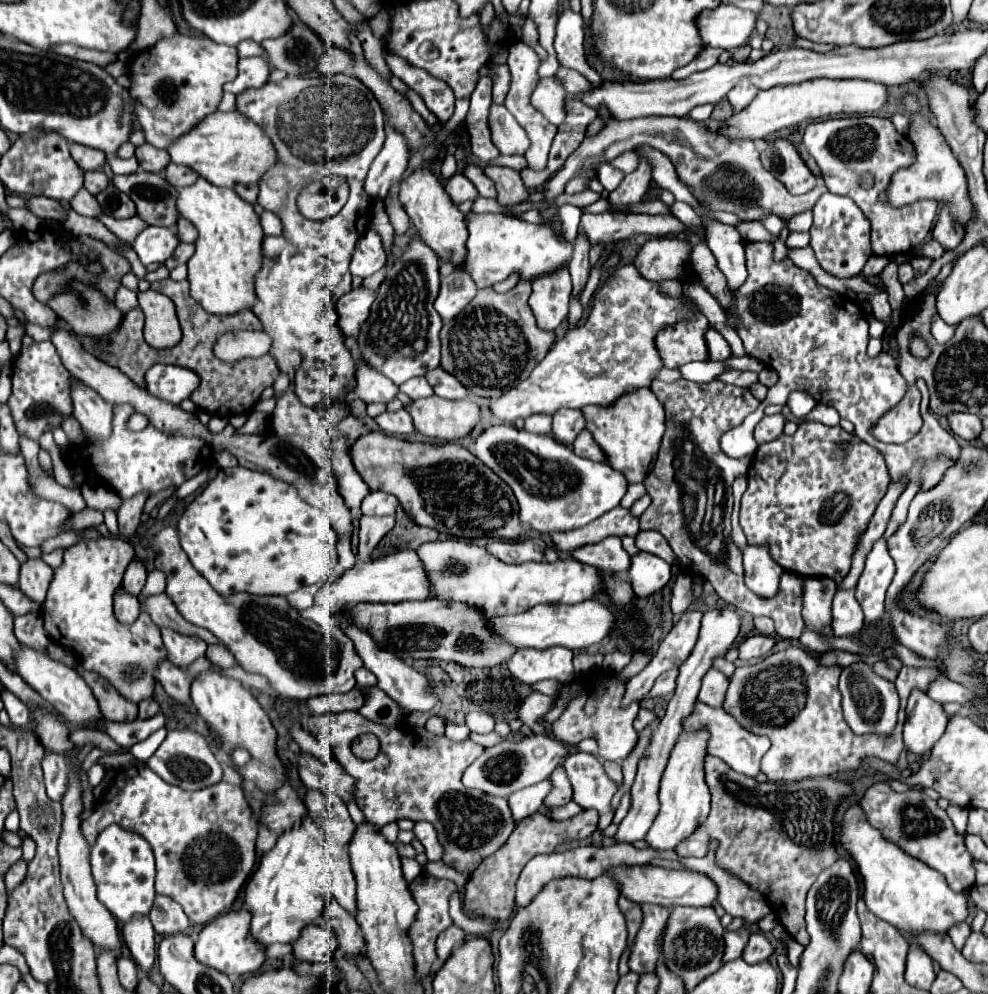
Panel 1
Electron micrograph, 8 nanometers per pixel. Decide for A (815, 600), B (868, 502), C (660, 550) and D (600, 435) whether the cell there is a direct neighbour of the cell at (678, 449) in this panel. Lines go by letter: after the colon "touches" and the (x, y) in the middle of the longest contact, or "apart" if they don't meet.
A: touches (801, 603)
B: touches (794, 573)
C: touches (665, 540)
D: touches (662, 434)

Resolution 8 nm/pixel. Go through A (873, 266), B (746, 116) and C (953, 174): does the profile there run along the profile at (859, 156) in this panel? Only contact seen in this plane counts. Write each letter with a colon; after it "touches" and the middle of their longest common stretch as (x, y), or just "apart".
A: touches (880, 255)
B: touches (845, 115)
C: touches (897, 171)

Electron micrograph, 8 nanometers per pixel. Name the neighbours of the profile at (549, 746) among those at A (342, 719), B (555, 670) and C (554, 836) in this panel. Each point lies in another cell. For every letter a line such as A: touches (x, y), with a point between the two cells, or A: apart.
A: touches (477, 789)
B: apart
C: apart

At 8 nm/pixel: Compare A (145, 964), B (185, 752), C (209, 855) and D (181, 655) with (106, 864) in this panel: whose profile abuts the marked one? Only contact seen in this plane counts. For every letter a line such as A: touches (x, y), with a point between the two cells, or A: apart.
A: touches (133, 917)
B: apart
C: touches (143, 838)
D: apart

